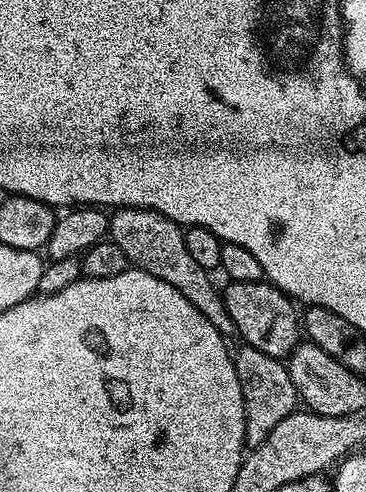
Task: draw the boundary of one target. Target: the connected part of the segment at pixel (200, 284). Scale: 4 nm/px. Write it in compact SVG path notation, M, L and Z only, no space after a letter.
M127 206L115 209L109 215L109 220L109 241L115 242L133 269L148 272L148 276L156 276L156 280L164 280L164 284L172 284L172 288L176 288L176 292L180 292L184 300L188 300L204 316L208 316L208 320L212 320L212 324L222 333L223 338L238 338L238 329L232 316L228 316L228 308L222 302L222 294L210 279L213 277L207 270L200 268L200 264L196 264L196 260L192 260L192 255L188 253L183 227L160 216L160 212L155 210Z

